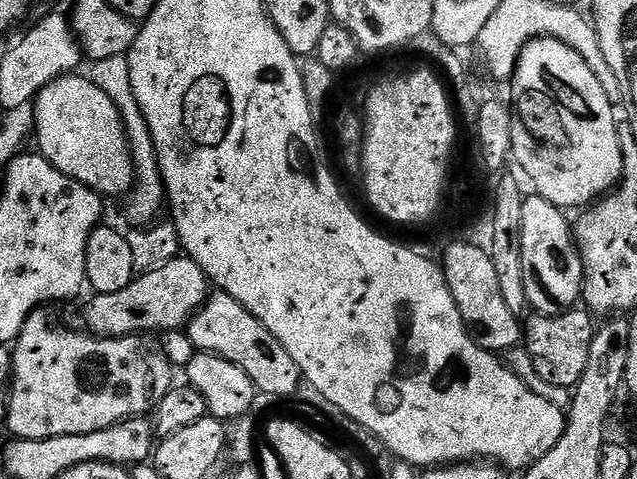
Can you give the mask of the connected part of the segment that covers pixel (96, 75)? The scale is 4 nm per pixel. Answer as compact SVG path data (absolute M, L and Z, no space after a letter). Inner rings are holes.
M125 55L104 57L104 61L93 61L89 66L88 78L100 89L104 89L104 93L108 93L108 97L112 97L112 105L116 105L116 109L120 113L126 140L130 146L130 156L134 162L134 186L130 188L124 199L126 219L131 223L129 224L131 228L149 228L159 218L157 215L164 211L168 200L166 186L160 173L156 145L152 145L152 133L148 129L148 121L144 121L144 113L140 113L136 93L132 93L132 73L128 70L128 61Z

